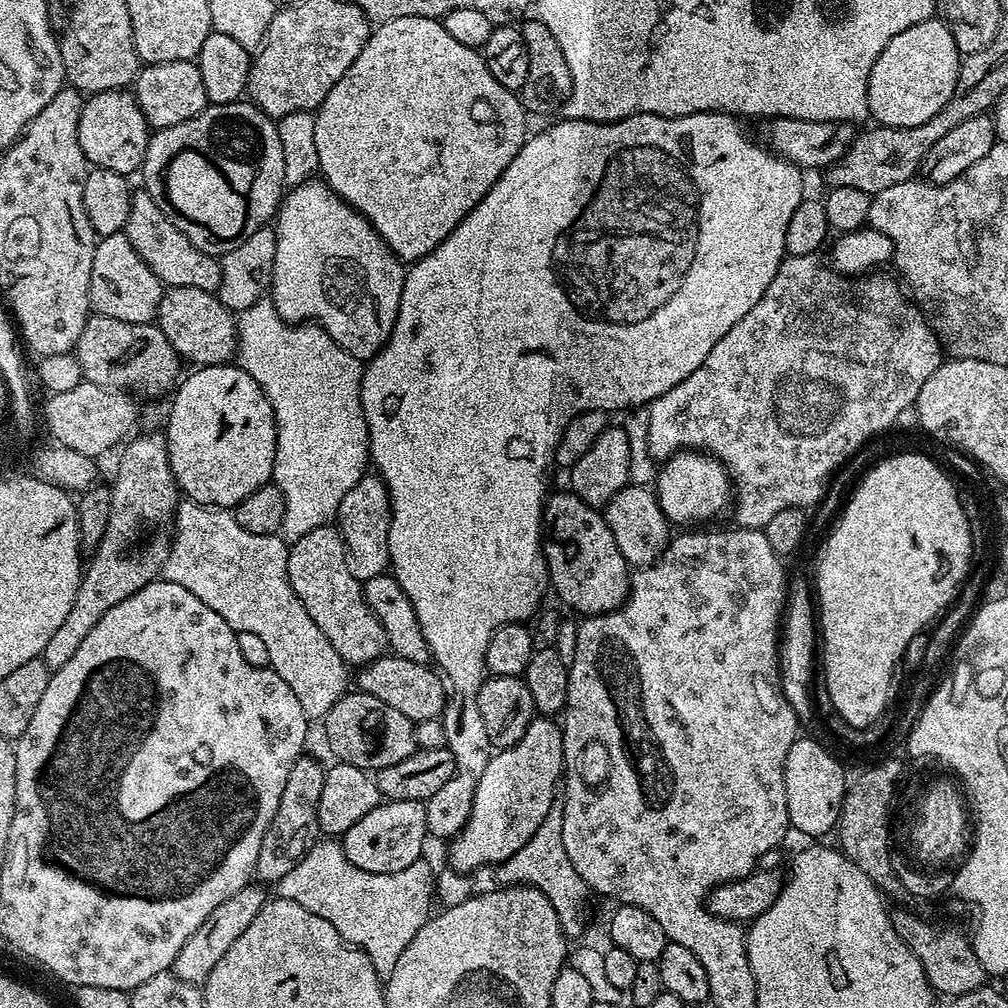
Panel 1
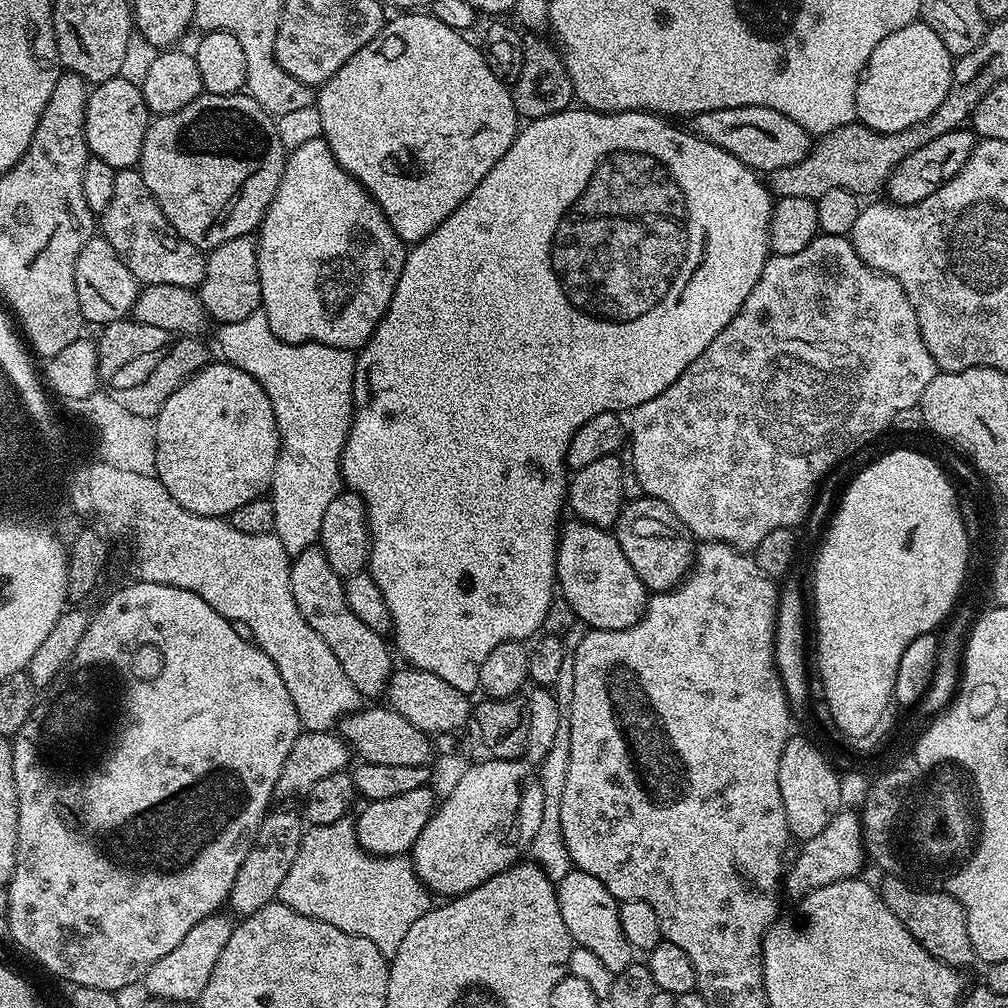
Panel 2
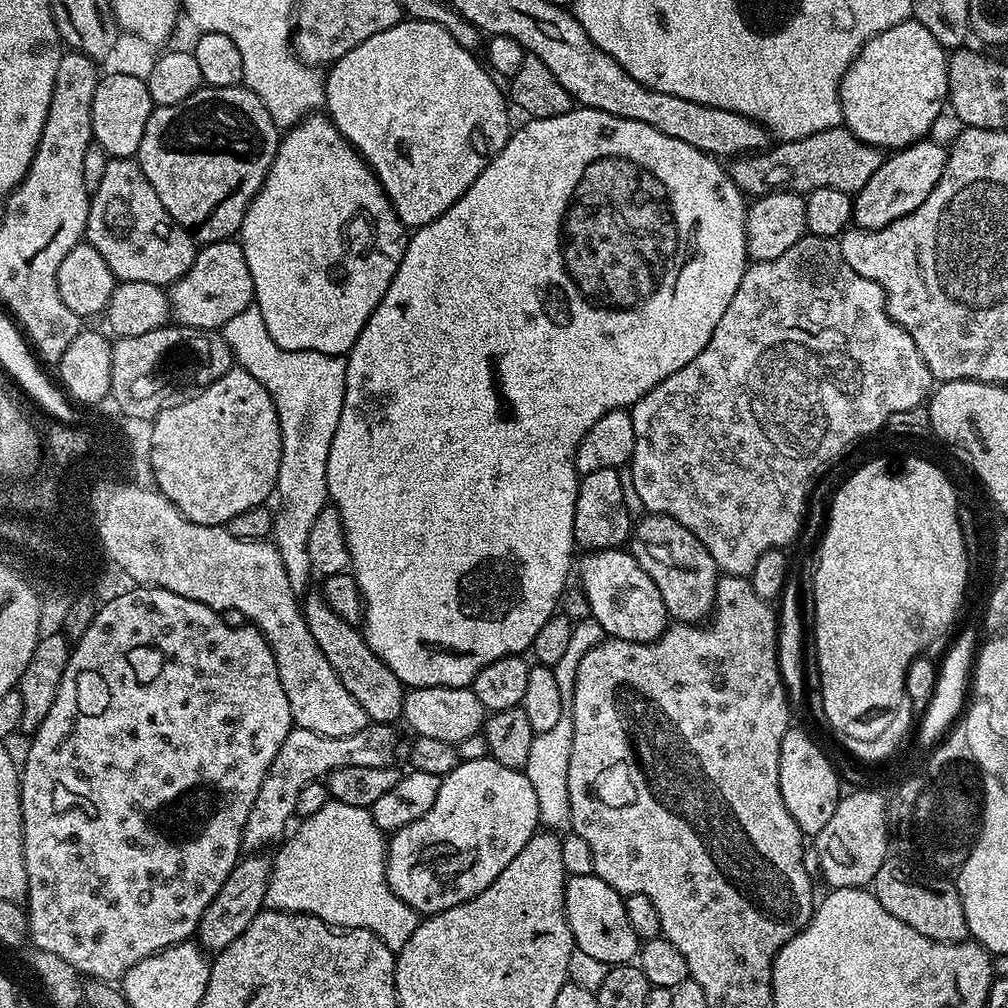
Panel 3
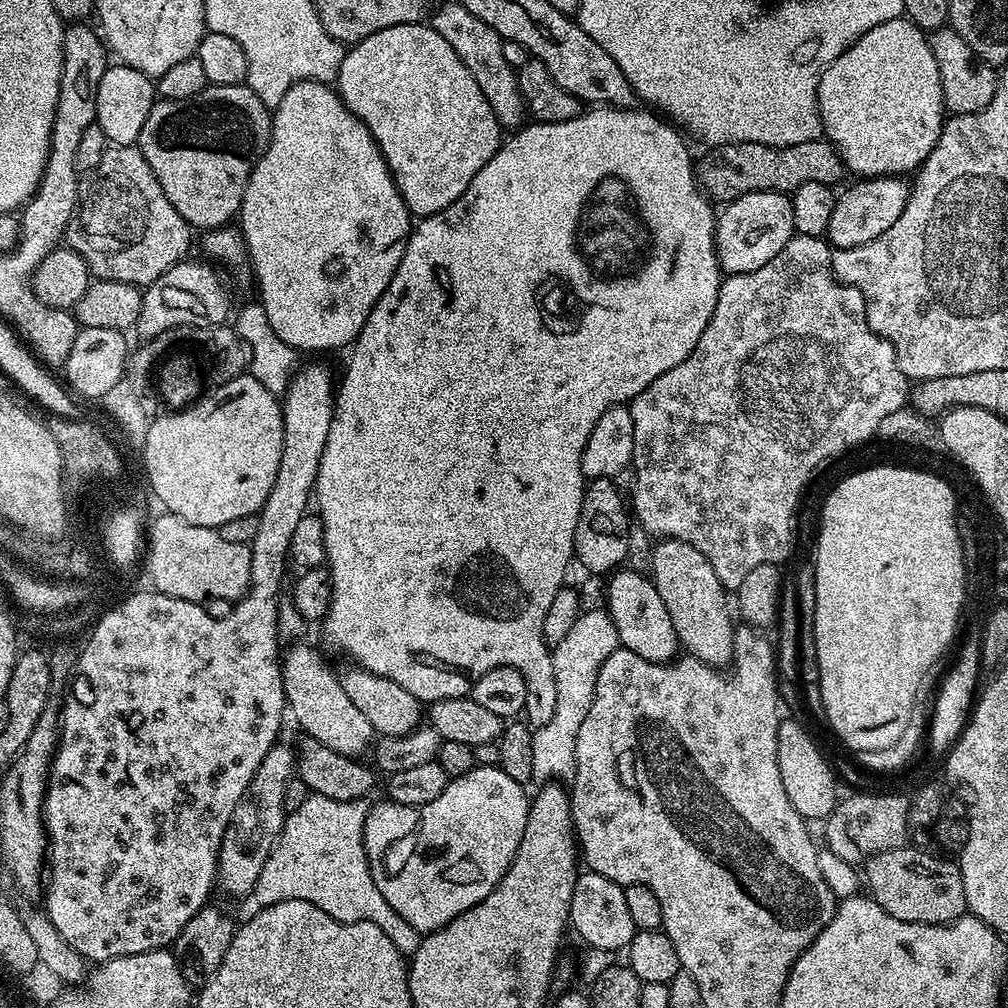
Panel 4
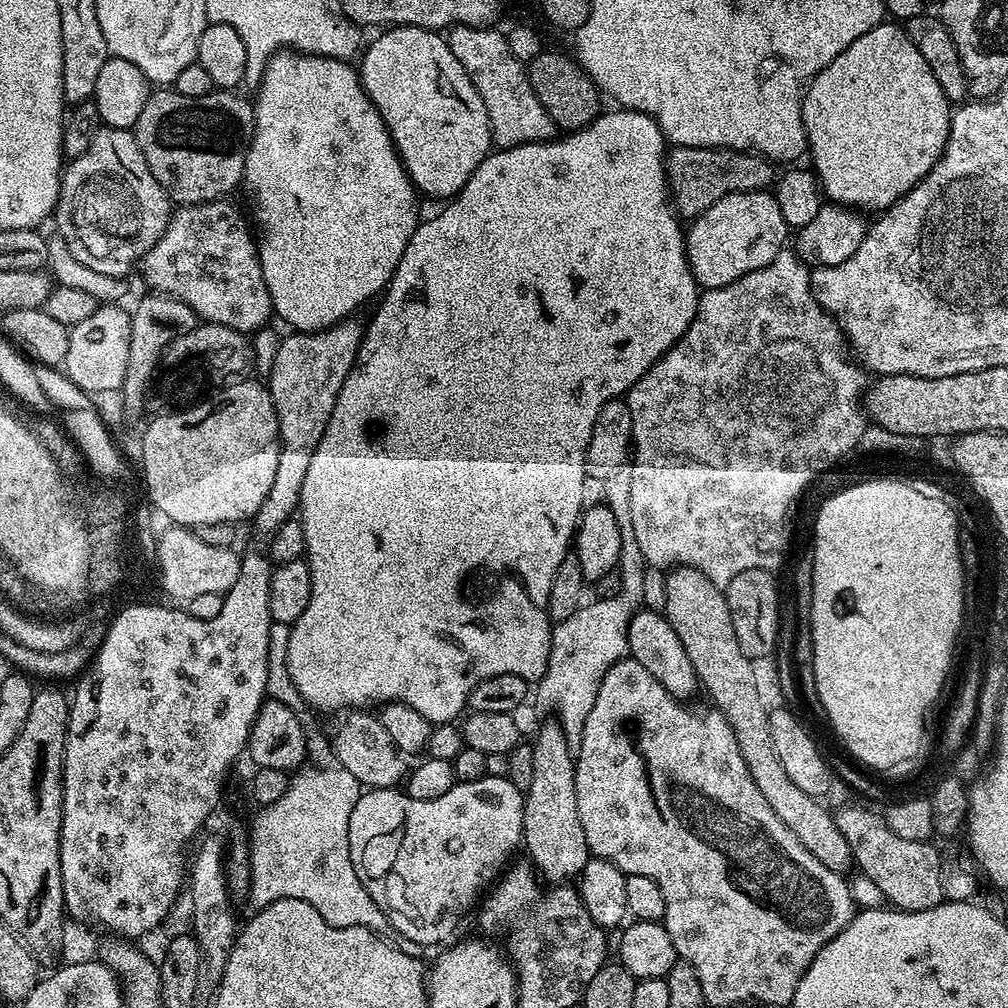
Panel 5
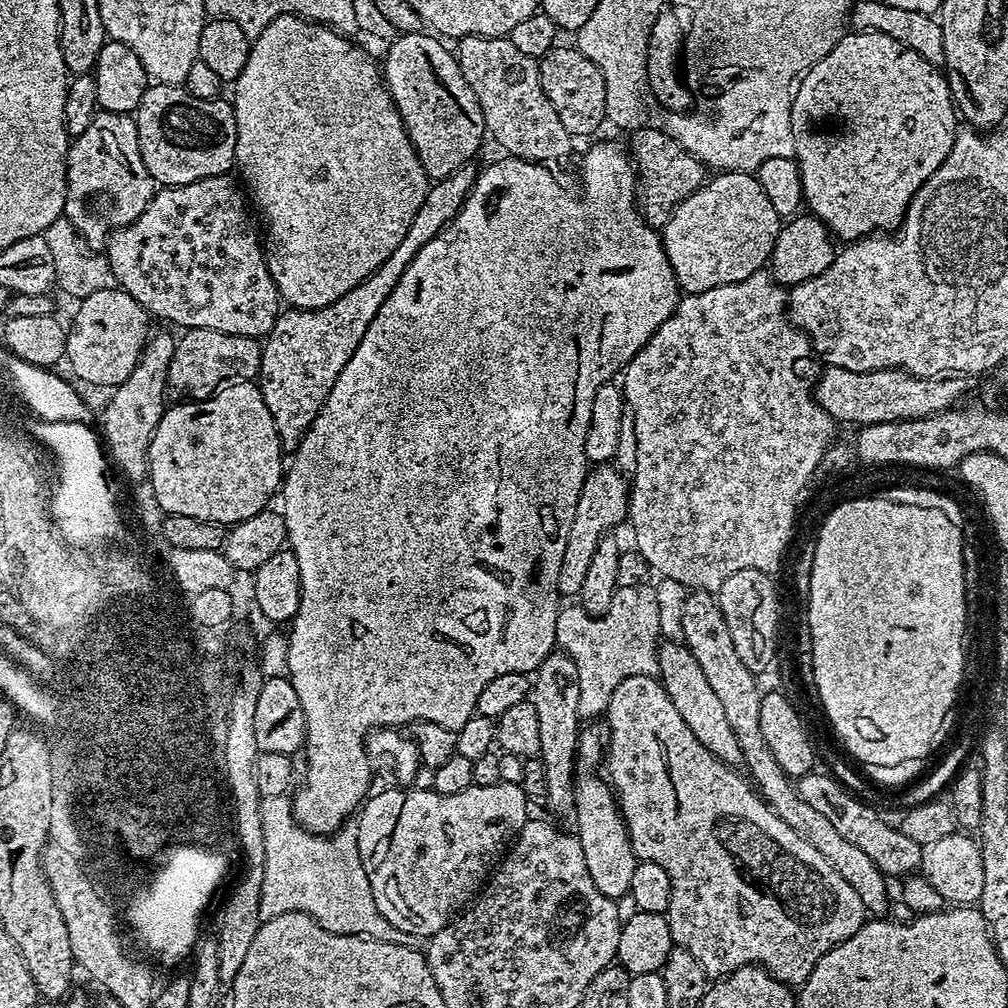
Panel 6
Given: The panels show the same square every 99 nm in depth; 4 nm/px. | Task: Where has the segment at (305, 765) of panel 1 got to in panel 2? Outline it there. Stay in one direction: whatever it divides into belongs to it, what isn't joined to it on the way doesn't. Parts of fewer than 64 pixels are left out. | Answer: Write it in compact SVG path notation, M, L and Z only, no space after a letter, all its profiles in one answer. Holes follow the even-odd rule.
M269 811L256 831L254 842L250 846L250 854L246 854L246 862L238 869L238 878L234 878L234 886L226 901L227 907L237 917L258 914L262 906L273 903L278 897L278 886L286 879L290 866L294 866L294 858L298 858L298 850L304 841L305 821L301 813Z

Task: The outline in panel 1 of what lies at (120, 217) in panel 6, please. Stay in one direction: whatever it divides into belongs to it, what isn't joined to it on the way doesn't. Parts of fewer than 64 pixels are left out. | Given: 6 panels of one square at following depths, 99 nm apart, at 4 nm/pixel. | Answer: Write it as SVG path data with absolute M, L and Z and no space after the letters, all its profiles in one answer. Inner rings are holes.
M143 190L133 191L132 205L130 214L124 223L123 234L138 250L142 262L154 270L154 274L159 278L160 283L168 288L177 288L178 286L194 286L194 290L206 290L207 292L216 292L222 282L222 270L217 257L206 254L158 210L158 202L150 198L150 194Z

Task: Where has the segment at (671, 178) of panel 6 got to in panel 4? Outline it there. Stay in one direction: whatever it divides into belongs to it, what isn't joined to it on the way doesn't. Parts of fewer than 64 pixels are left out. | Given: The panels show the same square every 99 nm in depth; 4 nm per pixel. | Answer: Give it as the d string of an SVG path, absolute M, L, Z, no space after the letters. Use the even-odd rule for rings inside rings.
M827 139L798 142L798 146L775 148L761 144L718 144L707 149L704 157L694 164L696 182L709 201L727 202L742 194L755 192L782 192L791 194L802 182L822 182L836 186L846 176L840 155Z

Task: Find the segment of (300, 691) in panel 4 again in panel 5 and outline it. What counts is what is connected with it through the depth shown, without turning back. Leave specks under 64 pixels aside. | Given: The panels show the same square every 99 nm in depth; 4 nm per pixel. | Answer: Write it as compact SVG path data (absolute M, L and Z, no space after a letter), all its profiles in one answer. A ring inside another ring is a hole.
M348 710L337 715L330 728L333 754L345 769L366 788L393 788L407 779L409 765L400 764L402 754L390 742L390 734L382 727L382 722L368 710Z

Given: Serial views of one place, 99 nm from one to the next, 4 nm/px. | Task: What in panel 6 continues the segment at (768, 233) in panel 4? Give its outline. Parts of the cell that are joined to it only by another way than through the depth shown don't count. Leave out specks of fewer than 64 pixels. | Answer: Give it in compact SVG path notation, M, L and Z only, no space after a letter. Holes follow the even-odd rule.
M717 171L715 175L713 180L712 177L705 179L703 186L694 190L690 198L674 209L662 229L666 258L670 258L676 284L684 294L714 290L714 286L726 286L730 282L742 282L742 278L750 278L750 274L761 271L772 259L782 227L778 210L774 210L770 198L766 198L753 173Z

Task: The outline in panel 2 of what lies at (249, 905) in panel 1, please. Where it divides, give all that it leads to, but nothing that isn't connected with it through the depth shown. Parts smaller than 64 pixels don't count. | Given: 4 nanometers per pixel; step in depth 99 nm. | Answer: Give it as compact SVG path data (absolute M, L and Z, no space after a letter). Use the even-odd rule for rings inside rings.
M219 911L213 916L202 918L202 922L192 927L190 934L186 934L186 938L182 938L182 942L174 946L170 954L166 954L166 958L158 958L158 962L154 962L154 966L148 970L148 975L142 981L143 987L148 987L149 997L177 1002L199 1001L200 995L210 982L210 974L214 974L214 965L217 964L222 949L226 947L226 942L230 942L234 920L231 915L224 915L223 911Z

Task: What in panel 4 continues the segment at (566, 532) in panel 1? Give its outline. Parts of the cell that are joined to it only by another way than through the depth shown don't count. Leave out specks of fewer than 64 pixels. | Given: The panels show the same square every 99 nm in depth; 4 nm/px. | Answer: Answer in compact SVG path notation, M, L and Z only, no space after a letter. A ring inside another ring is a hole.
M631 570L613 571L607 577L606 611L614 622L614 630L618 630L621 645L638 654L638 658L646 658L646 662L655 664L677 659L680 640L674 634L674 622L670 622L666 602L662 602L649 577Z

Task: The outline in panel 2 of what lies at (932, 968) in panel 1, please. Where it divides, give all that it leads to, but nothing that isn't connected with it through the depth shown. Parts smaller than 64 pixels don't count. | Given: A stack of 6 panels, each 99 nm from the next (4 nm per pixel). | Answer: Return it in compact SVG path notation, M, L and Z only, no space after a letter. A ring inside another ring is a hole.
M888 878L884 885L879 885L878 891L880 896L886 902L886 906L890 906L890 910L894 914L894 918L898 918L898 922L902 922L902 926L906 926L906 930L910 930L910 934L914 934L914 938L924 949L930 954L934 954L934 958L938 958L942 962L951 964L957 970L964 970L968 963L976 960L976 951L970 942L970 930L966 930L966 914L961 904L947 891L940 892L923 892L920 888L915 888L912 884L907 884L904 878Z

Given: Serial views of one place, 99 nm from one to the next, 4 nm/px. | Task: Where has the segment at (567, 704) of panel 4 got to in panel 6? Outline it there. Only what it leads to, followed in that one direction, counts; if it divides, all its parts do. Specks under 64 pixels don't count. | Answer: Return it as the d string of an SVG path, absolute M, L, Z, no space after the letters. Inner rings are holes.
M647 583L617 588L614 598L610 598L610 608L600 616L590 616L579 606L561 607L556 613L556 644L559 651L565 652L574 664L578 682L578 710L581 717L596 716L599 712L600 715L607 713L610 694L614 694L614 690L618 690L618 685L626 682L626 678L656 676L656 654L661 640L656 589Z

